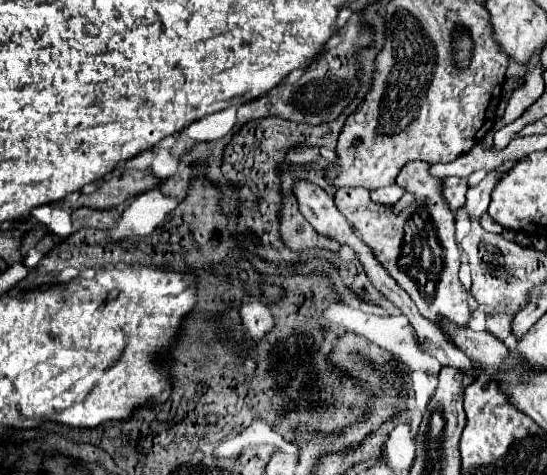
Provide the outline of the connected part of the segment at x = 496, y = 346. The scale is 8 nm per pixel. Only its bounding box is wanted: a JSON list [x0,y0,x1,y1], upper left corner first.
[443,322,509,370]

